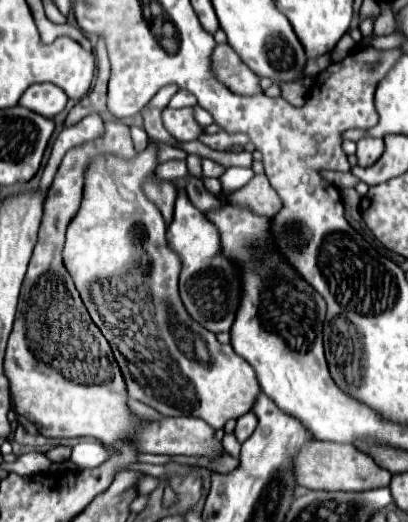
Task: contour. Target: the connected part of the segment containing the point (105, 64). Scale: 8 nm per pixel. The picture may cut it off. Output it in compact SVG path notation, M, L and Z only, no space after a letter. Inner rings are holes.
M103 40L97 42L97 58L99 58L99 72L97 72L97 82L95 88L83 96L83 100L79 104L73 106L73 110L69 112L65 126L71 126L75 122L79 122L81 118L97 112L105 112L107 110L107 80L109 80L109 60L107 60L107 50Z

